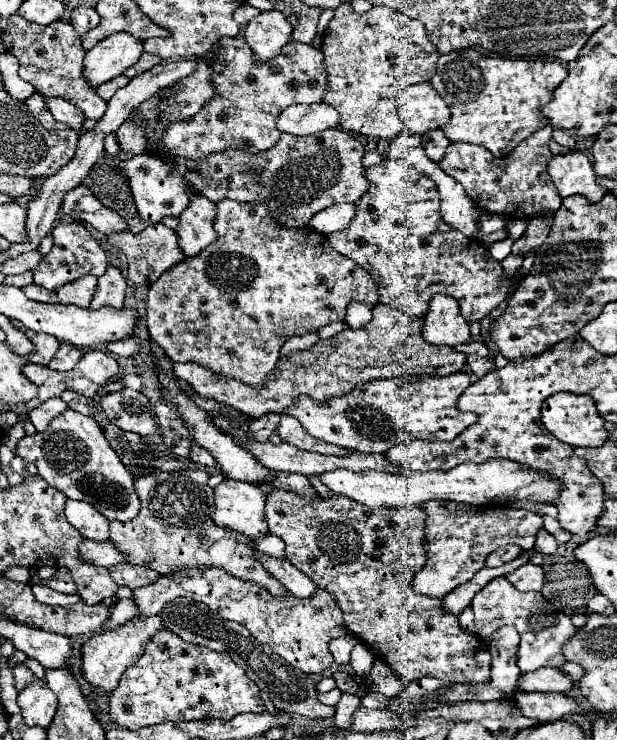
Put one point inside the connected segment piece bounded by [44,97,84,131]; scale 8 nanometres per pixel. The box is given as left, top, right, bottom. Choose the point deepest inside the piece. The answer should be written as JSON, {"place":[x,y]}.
{"place":[62,110]}

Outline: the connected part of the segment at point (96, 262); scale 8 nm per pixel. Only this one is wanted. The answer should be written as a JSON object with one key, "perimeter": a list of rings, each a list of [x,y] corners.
{"perimeter":[[[80,221],[60,223],[60,225],[56,225],[52,229],[52,235],[54,235],[54,247],[52,247],[52,251],[32,271],[36,285],[40,285],[44,289],[56,289],[60,285],[76,281],[78,277],[84,277],[84,275],[100,277],[106,271],[106,267],[108,267],[106,253],[100,247],[100,243],[90,235],[90,231],[86,229],[84,223],[80,223]]]}

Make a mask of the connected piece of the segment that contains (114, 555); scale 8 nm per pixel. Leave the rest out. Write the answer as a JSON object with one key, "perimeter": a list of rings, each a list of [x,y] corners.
{"perimeter":[[[86,539],[80,545],[80,555],[84,561],[94,563],[94,565],[102,565],[102,567],[112,567],[112,565],[120,565],[120,563],[128,563],[126,553],[122,553],[114,541],[90,541]]]}

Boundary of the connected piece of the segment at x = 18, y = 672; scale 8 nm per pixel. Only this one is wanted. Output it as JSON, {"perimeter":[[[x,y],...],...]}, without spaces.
{"perimeter":[[[24,663],[14,665],[14,679],[16,679],[16,689],[18,689],[18,691],[20,691],[20,689],[24,689],[28,683],[36,681],[36,677],[32,675],[32,671],[30,671]]]}

